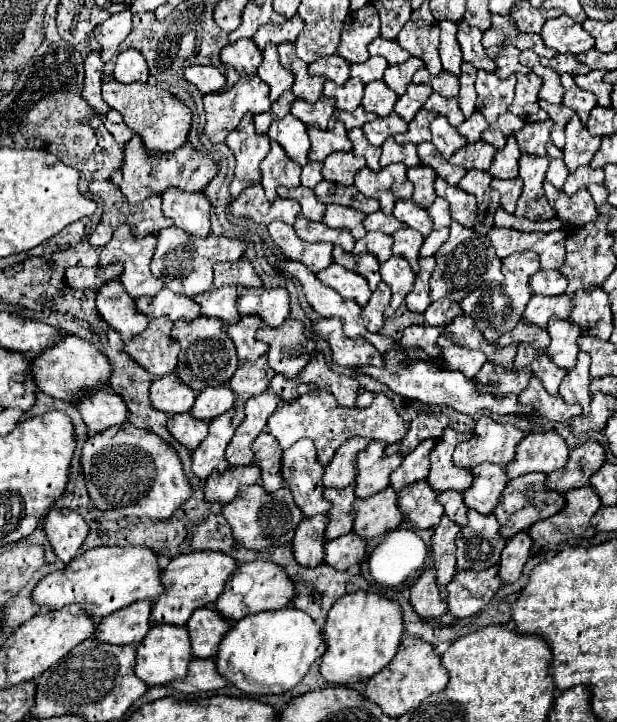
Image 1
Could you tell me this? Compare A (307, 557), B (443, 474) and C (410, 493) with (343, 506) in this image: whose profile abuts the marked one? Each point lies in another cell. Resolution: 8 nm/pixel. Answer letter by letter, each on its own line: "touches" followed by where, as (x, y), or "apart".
A: touches (325, 527)
B: apart
C: apart

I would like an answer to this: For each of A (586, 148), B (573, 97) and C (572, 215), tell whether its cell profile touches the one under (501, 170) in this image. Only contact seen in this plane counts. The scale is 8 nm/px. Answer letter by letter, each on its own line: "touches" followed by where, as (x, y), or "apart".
A: apart
B: apart
C: apart

